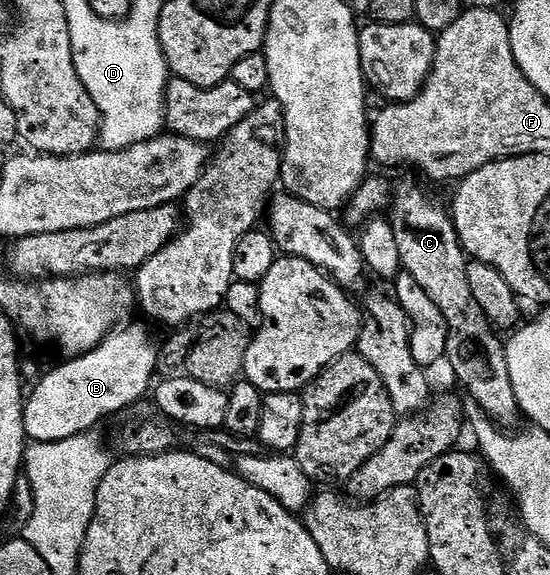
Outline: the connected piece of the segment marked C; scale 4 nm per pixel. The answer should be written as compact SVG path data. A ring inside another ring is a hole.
M408 180L405 184L396 184L394 199L390 204L390 221L394 235L398 240L398 251L401 254L401 266L403 271L412 275L426 294L434 301L434 306L442 310L446 322L446 364L452 367L456 380L468 391L467 397L478 402L482 410L497 426L512 426L516 419L521 419L522 413L518 406L518 398L514 394L514 386L510 382L510 366L508 354L503 339L499 340L497 333L489 324L486 314L482 314L482 306L474 299L474 293L470 290L470 278L466 278L470 260L465 256L464 248L460 245L460 239L456 233L456 227L452 221L449 209L444 208L424 188L419 188L414 181Z

